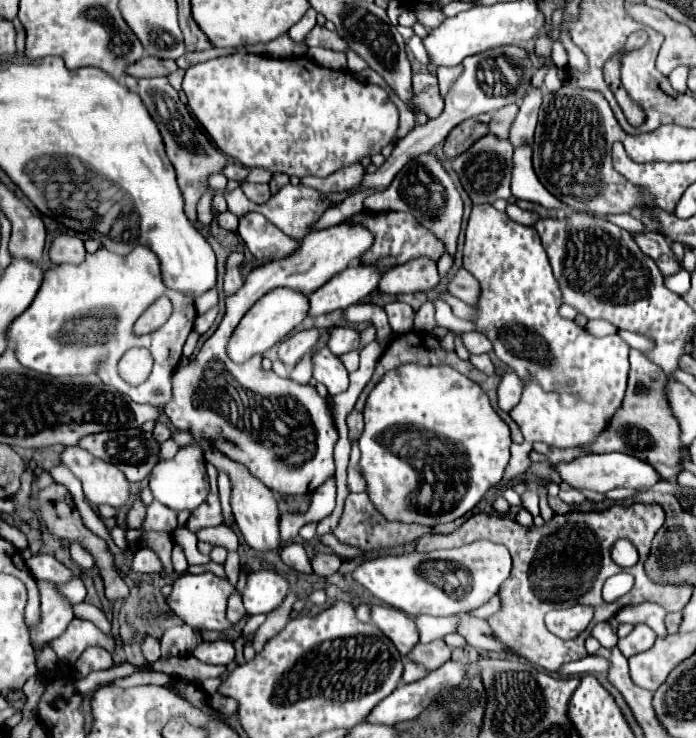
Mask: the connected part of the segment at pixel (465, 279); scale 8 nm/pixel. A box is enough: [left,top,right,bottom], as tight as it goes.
[448,269,480,305]

